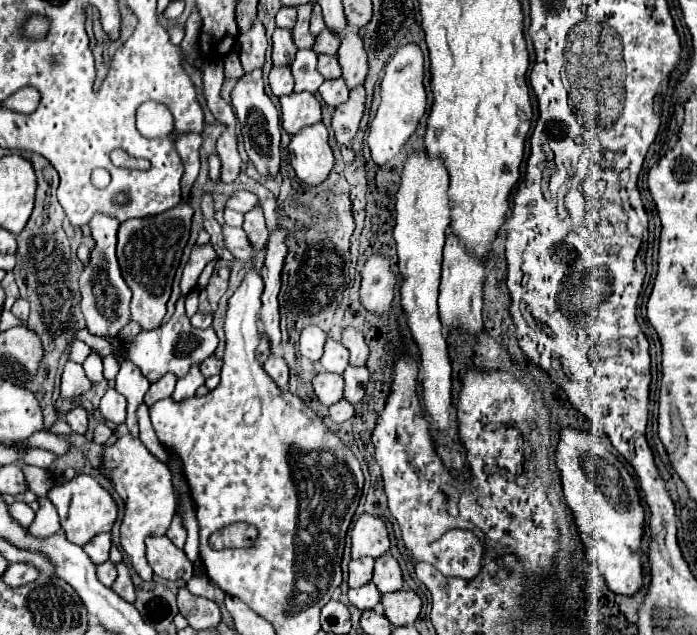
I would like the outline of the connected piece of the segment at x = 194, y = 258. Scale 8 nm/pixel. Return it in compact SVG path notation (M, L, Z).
M207 244L207 246L193 246L191 258L189 258L189 262L185 266L185 272L183 272L183 278L181 278L181 292L183 294L189 294L197 286L199 274L203 272L203 268L211 260L217 260L217 254L215 254L211 244Z

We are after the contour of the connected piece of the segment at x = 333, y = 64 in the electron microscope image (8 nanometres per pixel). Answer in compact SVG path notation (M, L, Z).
M319 54L317 70L319 70L319 74L321 74L325 80L331 80L331 78L339 78L339 76L341 76L341 66L339 66L339 62L337 62L337 56Z

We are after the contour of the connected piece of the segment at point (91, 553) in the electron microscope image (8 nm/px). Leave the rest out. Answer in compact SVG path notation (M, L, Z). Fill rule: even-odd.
M99 534L91 542L87 542L87 546L83 546L83 550L87 552L87 556L91 558L93 564L107 562L109 560L109 548L111 548L111 534Z

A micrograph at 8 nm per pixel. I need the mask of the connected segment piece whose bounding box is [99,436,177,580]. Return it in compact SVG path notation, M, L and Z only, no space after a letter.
M123 436L113 446L103 450L103 464L99 470L105 478L109 478L117 490L117 494L125 502L125 514L121 522L121 548L131 558L133 568L143 580L151 580L151 568L145 560L145 538L147 534L163 536L167 526L175 516L175 490L171 484L171 470L159 462L139 438Z

